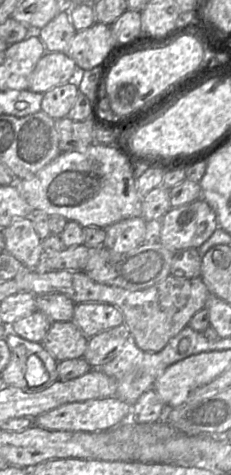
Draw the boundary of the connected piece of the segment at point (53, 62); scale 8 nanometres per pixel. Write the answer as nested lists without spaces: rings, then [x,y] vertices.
[[[46,51],[36,63],[28,89],[44,94],[77,78],[77,66],[66,52]]]

